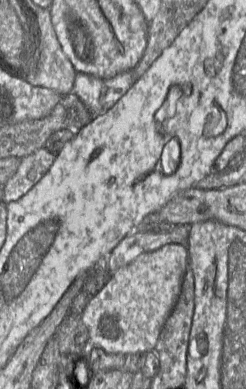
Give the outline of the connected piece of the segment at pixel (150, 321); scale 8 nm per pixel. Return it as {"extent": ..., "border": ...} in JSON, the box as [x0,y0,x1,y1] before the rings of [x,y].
{"extent":[81,243,188,354],"border":[[[169,243],[141,254],[130,264],[112,273],[105,286],[89,297],[81,315],[89,332],[90,344],[111,354],[145,354],[154,350],[179,297],[188,259],[185,245]]]}

